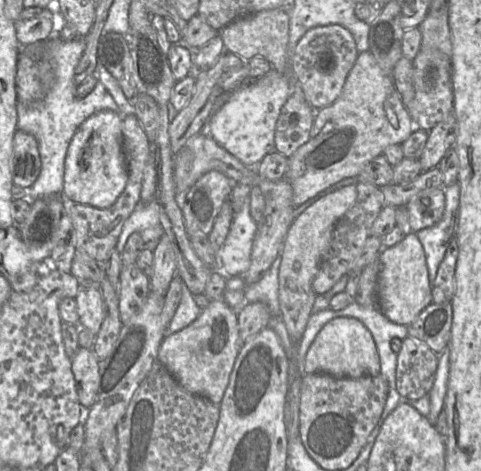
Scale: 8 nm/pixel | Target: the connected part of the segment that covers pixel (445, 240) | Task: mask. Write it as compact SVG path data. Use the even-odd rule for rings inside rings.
M459 183L445 187L444 194L446 204L441 220L432 227L416 232L424 249L431 288L448 245L457 234L460 215L461 189Z

